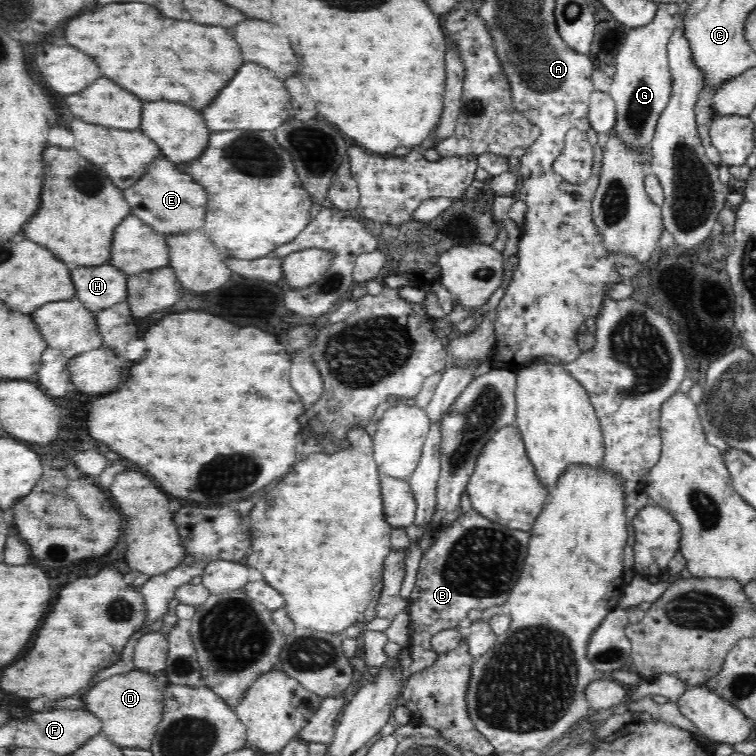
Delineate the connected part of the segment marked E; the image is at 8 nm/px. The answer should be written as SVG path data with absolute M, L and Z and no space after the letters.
M159 157L148 165L146 172L130 188L125 188L121 193L129 204L130 214L165 236L202 228L206 210L206 194L202 190L202 186L194 184L194 180L172 162Z

